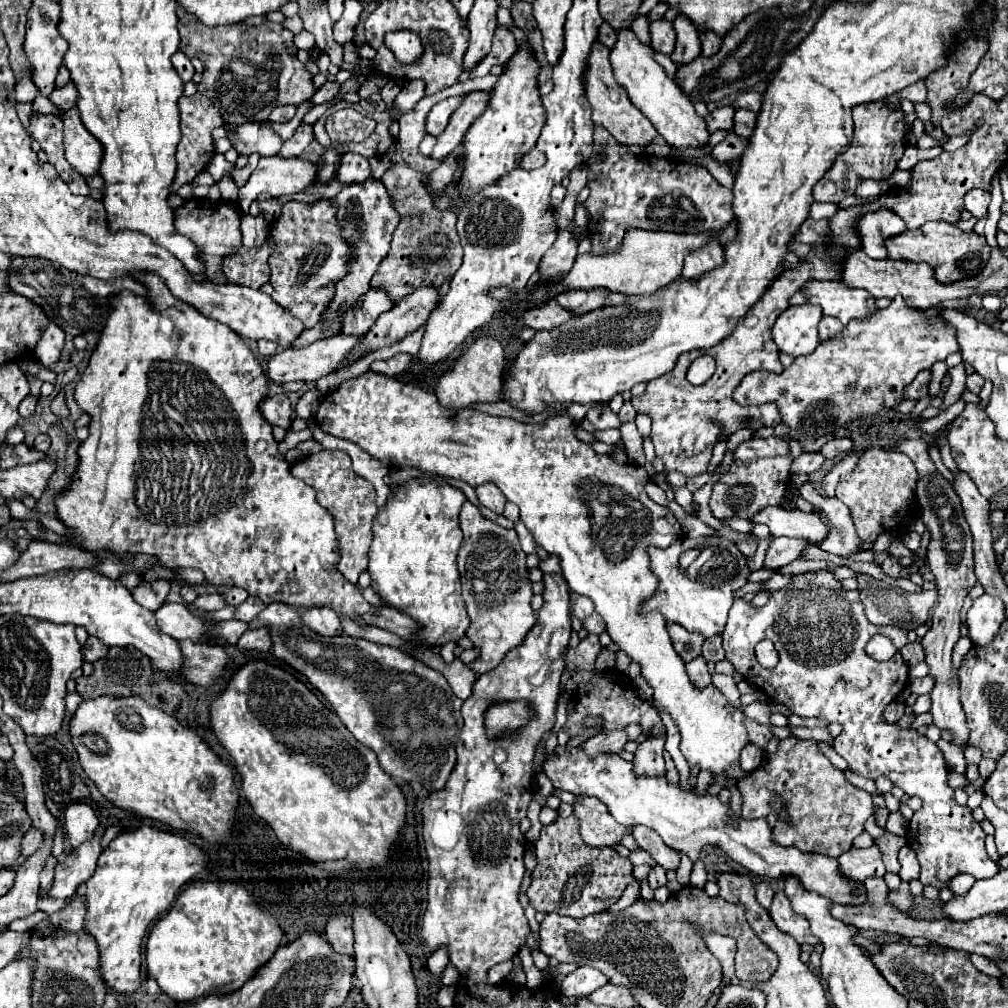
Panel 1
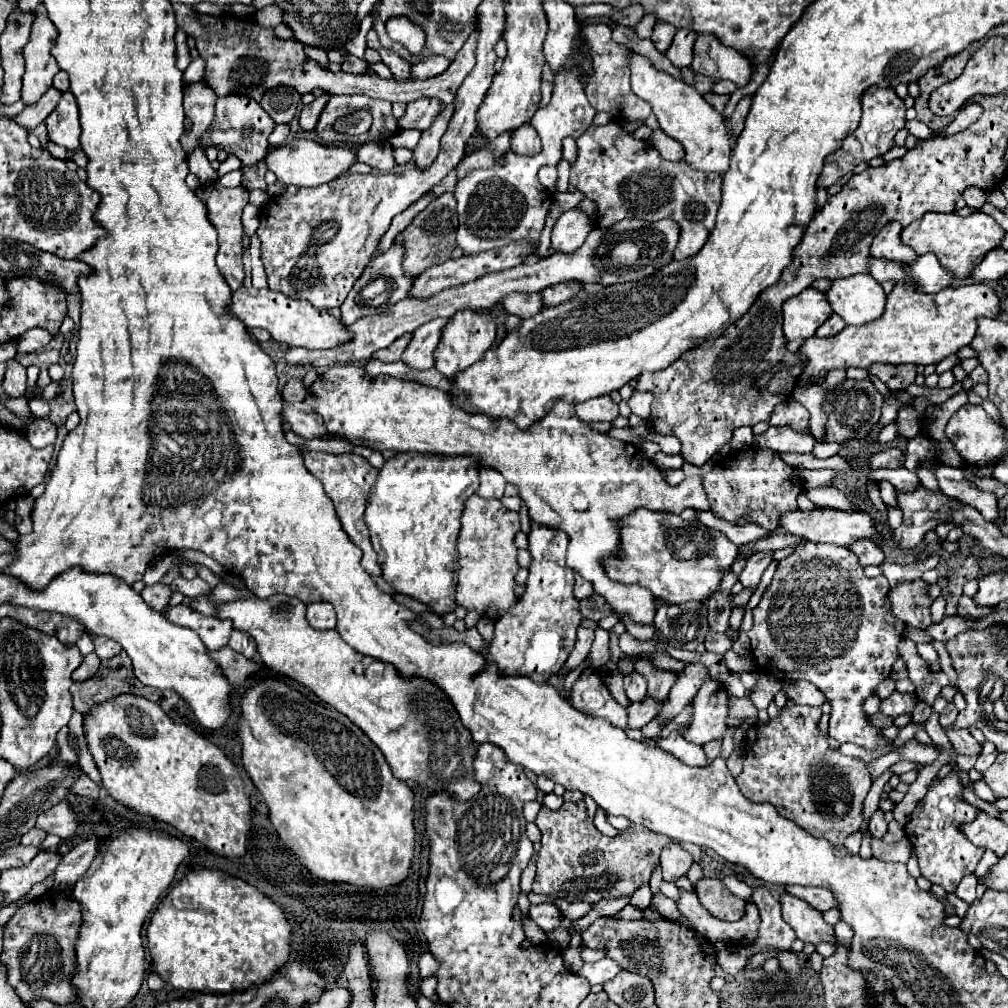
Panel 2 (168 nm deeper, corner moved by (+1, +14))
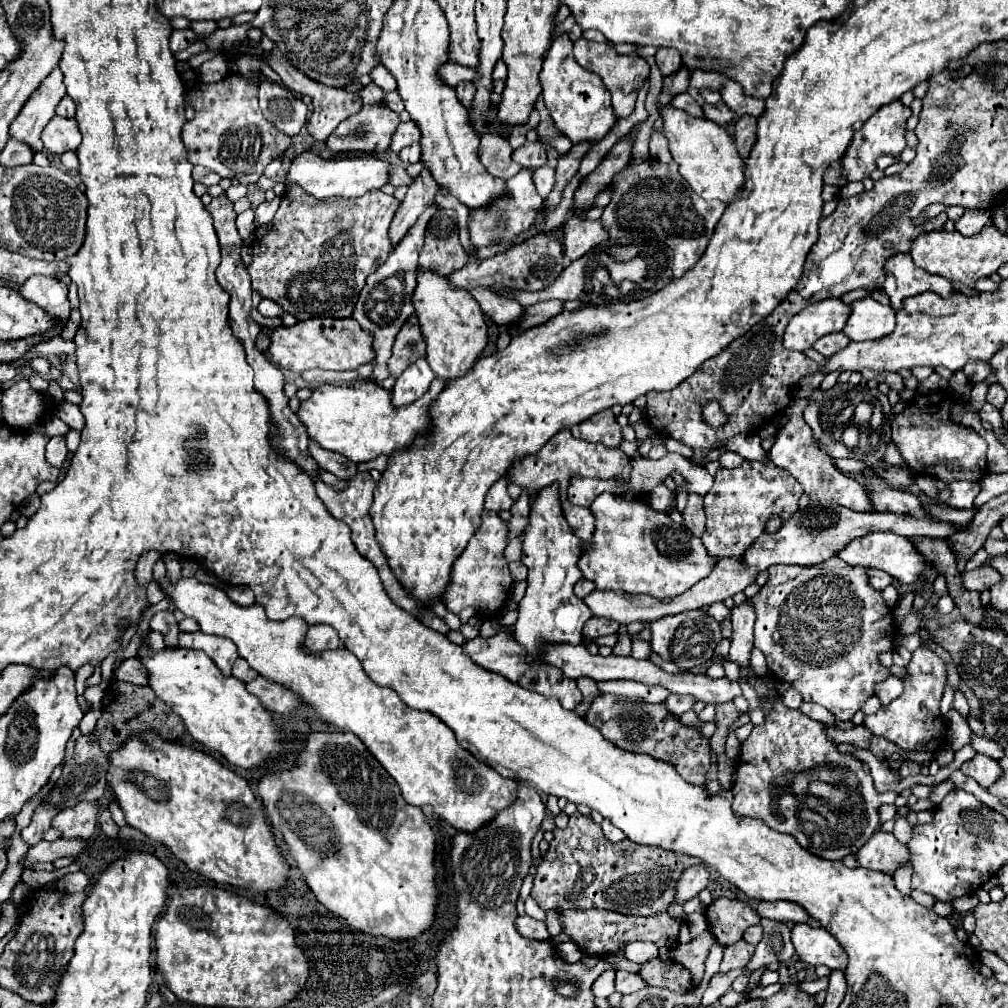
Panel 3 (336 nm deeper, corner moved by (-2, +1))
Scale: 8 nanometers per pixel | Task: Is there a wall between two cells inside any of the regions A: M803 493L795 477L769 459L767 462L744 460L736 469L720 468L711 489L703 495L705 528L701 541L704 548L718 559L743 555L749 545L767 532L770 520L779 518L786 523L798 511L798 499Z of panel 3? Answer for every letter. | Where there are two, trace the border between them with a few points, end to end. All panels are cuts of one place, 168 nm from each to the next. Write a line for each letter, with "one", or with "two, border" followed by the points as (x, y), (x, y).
A: one

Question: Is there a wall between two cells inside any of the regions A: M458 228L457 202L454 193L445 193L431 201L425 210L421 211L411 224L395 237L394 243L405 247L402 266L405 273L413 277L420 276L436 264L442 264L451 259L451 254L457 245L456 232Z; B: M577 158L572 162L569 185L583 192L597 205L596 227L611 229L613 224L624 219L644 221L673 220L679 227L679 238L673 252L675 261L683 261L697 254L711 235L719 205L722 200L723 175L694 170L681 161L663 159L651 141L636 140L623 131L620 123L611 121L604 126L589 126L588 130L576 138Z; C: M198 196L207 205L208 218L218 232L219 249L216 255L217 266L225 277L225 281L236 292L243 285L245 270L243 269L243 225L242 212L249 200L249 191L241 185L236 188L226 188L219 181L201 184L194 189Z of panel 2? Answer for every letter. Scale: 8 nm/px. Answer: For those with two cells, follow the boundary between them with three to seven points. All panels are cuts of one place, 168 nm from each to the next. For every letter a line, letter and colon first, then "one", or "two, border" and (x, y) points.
A: one
B: one
C: one

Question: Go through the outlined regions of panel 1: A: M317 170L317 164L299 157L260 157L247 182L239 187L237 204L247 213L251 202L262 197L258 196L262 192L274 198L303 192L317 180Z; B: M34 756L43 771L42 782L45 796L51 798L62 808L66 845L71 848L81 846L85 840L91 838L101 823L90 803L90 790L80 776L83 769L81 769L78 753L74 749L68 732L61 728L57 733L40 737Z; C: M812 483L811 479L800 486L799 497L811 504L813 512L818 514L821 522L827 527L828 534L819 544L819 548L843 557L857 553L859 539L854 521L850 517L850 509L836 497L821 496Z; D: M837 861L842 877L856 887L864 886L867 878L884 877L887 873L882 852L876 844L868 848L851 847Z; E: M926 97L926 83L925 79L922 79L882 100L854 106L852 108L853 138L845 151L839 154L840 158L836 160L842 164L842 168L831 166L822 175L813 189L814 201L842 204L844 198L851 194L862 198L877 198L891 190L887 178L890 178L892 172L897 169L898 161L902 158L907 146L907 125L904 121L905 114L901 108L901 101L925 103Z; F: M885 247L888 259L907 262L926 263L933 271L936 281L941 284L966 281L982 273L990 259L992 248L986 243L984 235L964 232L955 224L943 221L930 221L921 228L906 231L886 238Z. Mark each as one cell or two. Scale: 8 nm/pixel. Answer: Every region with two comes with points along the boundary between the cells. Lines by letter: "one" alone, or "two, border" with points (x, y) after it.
A: one
B: two, border (89, 801), (72, 800), (62, 808)
C: one
D: one
E: two, border (886, 180), (867, 177), (857, 186), (855, 194)
F: one

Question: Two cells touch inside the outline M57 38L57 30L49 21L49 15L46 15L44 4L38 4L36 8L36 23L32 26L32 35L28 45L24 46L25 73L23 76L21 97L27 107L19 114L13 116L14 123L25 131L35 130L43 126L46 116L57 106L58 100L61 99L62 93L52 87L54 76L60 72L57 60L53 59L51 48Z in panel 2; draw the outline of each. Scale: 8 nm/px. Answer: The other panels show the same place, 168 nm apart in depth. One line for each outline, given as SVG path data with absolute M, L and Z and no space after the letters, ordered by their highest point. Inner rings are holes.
M40 3L36 8L31 38L24 46L25 73L20 99L27 105L39 102L52 87L54 76L60 72L57 60L50 52L56 38L57 30L50 23L44 4Z
M55 87L49 88L49 91L45 92L39 102L27 105L22 112L13 116L14 123L19 124L19 127L25 131L35 130L35 128L43 126L46 116L49 116L49 113L54 110L61 96L62 93L55 90Z

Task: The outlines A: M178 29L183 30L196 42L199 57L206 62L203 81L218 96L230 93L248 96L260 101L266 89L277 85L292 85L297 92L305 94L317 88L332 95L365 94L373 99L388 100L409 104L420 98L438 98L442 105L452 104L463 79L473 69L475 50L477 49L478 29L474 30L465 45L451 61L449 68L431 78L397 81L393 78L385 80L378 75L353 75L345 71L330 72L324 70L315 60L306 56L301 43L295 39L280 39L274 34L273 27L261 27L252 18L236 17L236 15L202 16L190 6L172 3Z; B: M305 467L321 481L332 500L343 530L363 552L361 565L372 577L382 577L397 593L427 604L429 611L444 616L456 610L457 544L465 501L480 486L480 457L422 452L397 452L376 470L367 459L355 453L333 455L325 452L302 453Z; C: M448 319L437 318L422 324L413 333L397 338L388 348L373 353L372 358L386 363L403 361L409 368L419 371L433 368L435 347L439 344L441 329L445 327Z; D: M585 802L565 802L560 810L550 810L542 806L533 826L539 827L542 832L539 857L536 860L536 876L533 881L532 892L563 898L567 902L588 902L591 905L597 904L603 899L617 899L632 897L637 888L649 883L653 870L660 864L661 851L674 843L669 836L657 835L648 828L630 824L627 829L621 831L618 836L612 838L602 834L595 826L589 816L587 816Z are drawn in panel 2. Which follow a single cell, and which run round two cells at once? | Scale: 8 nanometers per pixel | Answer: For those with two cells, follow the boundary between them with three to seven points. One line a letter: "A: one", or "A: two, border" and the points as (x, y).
A: one
B: two, border (378, 471), (366, 499), (363, 519), (368, 529), (371, 545), (377, 555), (382, 576)
C: two, border (412, 333), (411, 339), (400, 356), (401, 360)
D: one

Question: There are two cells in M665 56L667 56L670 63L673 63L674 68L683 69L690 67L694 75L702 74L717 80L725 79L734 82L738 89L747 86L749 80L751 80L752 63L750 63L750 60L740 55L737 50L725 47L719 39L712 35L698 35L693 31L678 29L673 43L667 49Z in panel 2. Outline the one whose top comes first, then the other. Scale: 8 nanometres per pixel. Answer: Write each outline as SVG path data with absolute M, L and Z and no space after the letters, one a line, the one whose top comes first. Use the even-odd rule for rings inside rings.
M678 29L675 33L673 43L665 53L670 63L673 63L674 68L683 69L691 67L694 57L693 47L697 35L695 32L686 29Z
M697 35L693 47L691 70L694 75L702 74L717 80L734 82L742 89L751 80L752 63L737 50L725 47L712 35Z

